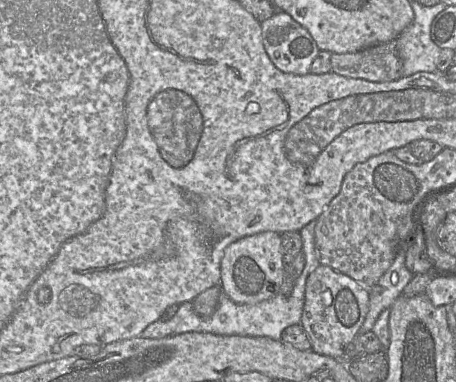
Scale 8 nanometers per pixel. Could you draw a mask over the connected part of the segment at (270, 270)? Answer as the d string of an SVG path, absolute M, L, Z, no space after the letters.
M265 231L233 242L224 251L220 272L222 291L237 304L256 304L274 297L285 273L280 234Z

